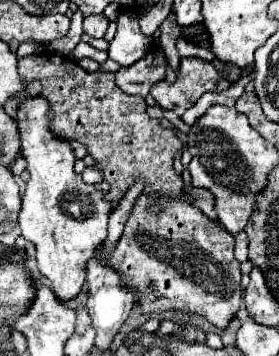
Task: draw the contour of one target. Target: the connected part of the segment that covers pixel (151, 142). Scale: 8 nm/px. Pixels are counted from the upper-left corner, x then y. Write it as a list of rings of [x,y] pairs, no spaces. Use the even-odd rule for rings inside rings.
[[[50,51],[20,59],[18,69],[24,83],[40,81],[40,97],[44,97],[50,103],[48,125],[54,137],[80,141],[86,147],[88,155],[94,159],[94,169],[102,171],[102,181],[110,185],[106,201],[112,203],[112,209],[118,207],[120,199],[126,195],[126,191],[134,185],[136,179],[144,179],[144,189],[128,213],[128,221],[124,225],[120,241],[108,255],[104,253],[104,245],[100,245],[94,257],[106,257],[110,265],[118,269],[122,281],[126,281],[126,285],[134,289],[134,307],[140,313],[194,313],[208,319],[218,329],[224,329],[228,321],[236,315],[242,299],[240,263],[234,259],[234,237],[226,233],[218,223],[210,221],[198,207],[182,199],[184,183],[172,167],[174,153],[182,149],[182,141],[170,129],[162,129],[158,119],[150,119],[146,115],[146,103],[142,97],[130,97],[122,93],[114,83],[114,73],[88,73],[72,57],[62,57]],[[150,193],[158,193],[158,199],[152,199]]]

